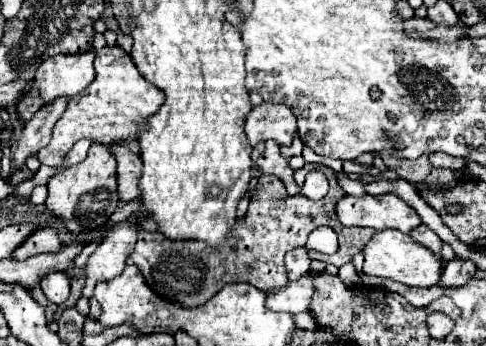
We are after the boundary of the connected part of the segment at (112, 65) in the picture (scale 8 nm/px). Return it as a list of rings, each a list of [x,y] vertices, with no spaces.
[[[105,45],[95,55],[95,79],[93,83],[79,93],[77,97],[69,99],[69,105],[63,113],[63,117],[53,127],[53,137],[47,147],[43,147],[37,157],[43,165],[57,167],[63,161],[63,155],[73,147],[75,141],[87,137],[97,143],[115,143],[133,139],[139,133],[139,121],[153,115],[161,101],[165,101],[165,95],[161,89],[151,85],[137,69],[137,65],[131,61],[131,57],[119,47],[119,45]]]

